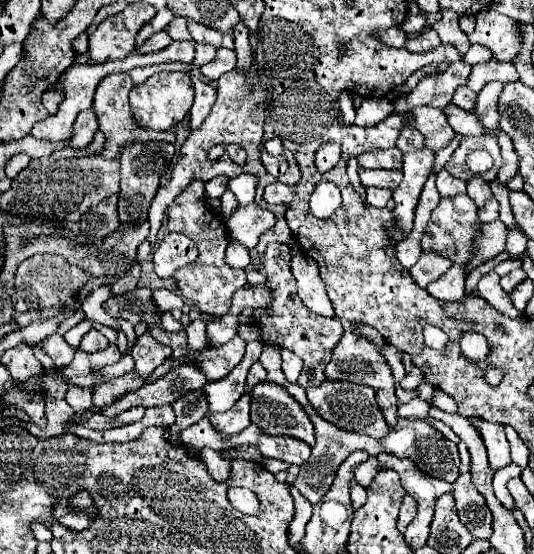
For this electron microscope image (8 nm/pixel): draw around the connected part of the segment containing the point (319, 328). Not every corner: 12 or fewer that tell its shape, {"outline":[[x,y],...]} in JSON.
{"outline":[[288,245],[262,257],[272,299],[254,321],[264,345],[304,361],[298,385],[318,387],[336,343],[338,317],[314,315],[296,295]]}

